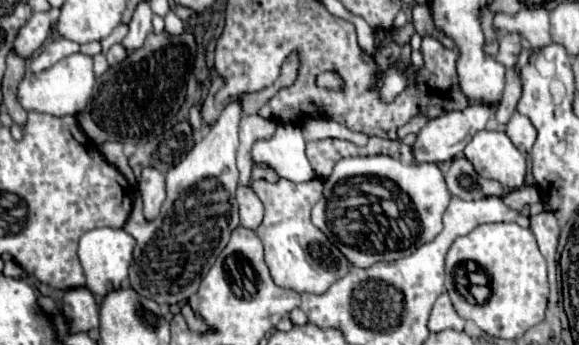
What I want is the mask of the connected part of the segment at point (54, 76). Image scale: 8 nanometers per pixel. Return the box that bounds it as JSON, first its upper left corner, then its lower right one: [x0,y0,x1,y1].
[18,53,94,117]

